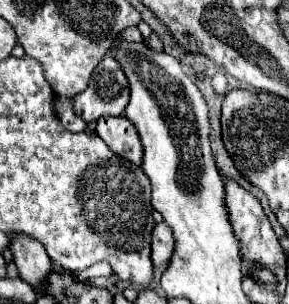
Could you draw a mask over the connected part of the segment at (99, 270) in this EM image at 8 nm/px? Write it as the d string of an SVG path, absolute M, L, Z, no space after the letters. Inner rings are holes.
M99 262L88 269L82 270L81 275L78 272L74 273L74 276L78 281L85 281L91 277L99 277L99 276L110 276L112 275L112 271L110 271L110 266L106 262Z

